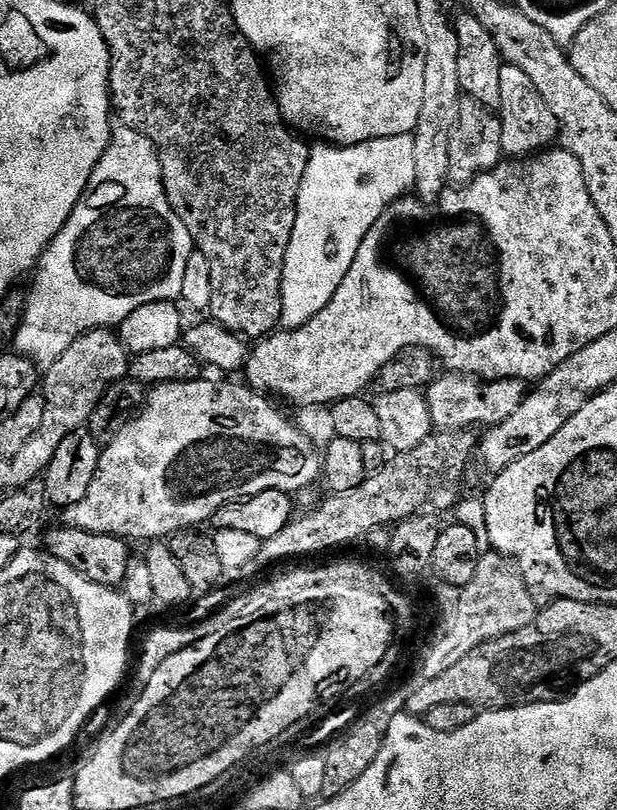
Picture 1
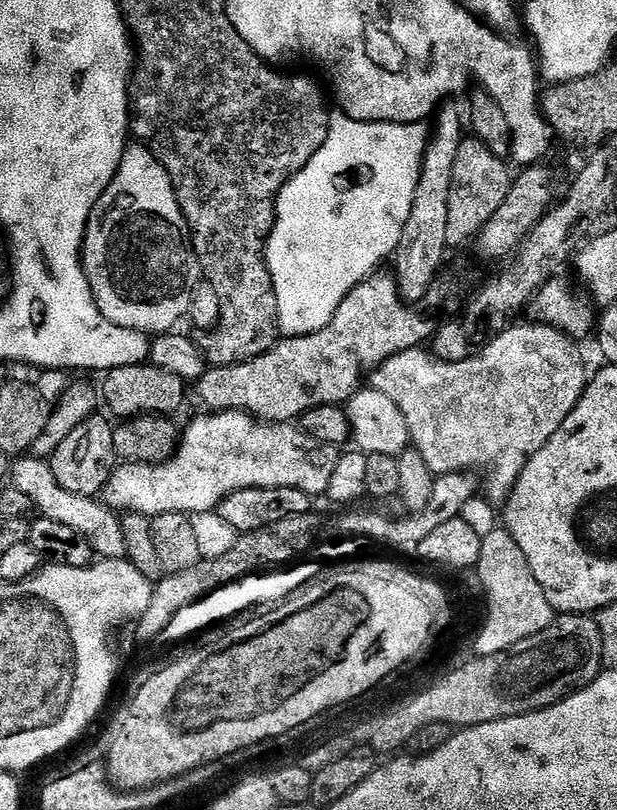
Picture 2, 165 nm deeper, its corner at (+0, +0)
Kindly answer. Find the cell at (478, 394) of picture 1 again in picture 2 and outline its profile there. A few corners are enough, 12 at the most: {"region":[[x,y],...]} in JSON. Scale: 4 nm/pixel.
{"region":[[507,327],[465,361],[371,373],[436,476],[507,500],[590,379],[573,337]]}

